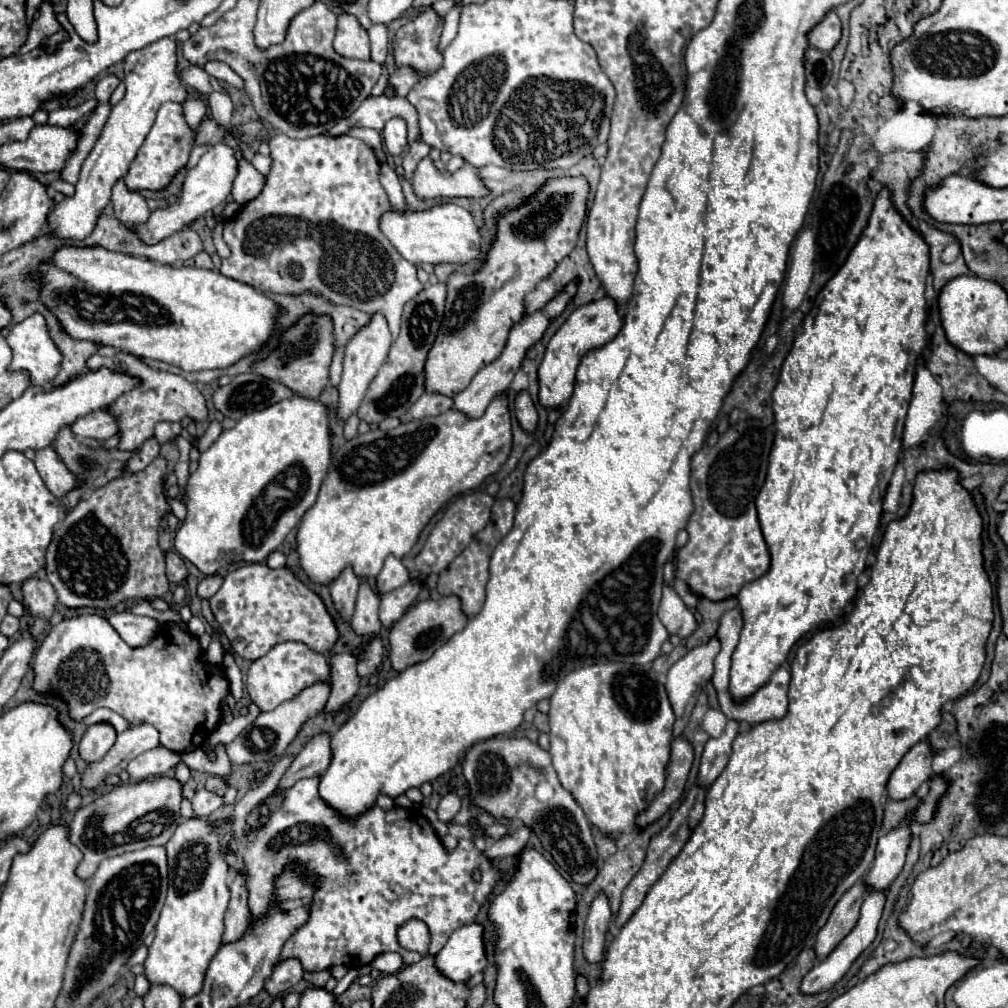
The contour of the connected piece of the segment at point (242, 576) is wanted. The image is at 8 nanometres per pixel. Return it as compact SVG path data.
M264 562L244 564L226 574L222 588L210 598L212 612L220 622L232 650L254 662L266 656L280 642L302 642L314 652L328 654L340 634L322 598L312 592L288 568L270 568Z

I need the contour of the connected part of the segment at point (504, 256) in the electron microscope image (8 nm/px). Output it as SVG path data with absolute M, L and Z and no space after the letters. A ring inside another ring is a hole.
M564 176L564 178L548 178L542 188L526 198L520 206L506 210L498 216L496 222L496 238L486 254L486 260L474 274L454 272L448 276L446 288L446 314L440 324L434 348L426 360L426 390L442 392L446 396L454 396L462 392L474 378L474 374L486 364L494 362L506 340L512 324L516 324L524 316L524 296L532 292L538 282L552 274L552 270L562 262L564 256L572 252L578 240L580 226L586 218L586 202L588 202L590 184L584 176Z

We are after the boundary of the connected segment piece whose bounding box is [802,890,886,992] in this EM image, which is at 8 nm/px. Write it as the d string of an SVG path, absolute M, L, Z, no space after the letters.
M872 890L872 892L866 896L866 900L864 900L864 904L862 904L860 920L858 920L858 924L854 926L854 930L834 948L834 952L832 952L828 958L816 962L816 966L806 974L806 980L802 982L802 992L822 992L822 990L826 990L826 988L832 988L832 986L850 970L852 962L874 942L874 938L876 938L876 934L878 934L878 924L880 924L880 918L882 918L884 904L886 904L886 890Z

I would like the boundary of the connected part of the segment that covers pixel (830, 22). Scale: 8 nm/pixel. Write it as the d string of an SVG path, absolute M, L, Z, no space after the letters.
M828 12L824 20L808 34L808 42L820 52L830 52L838 44L840 34L842 34L840 18L836 16L836 12Z

